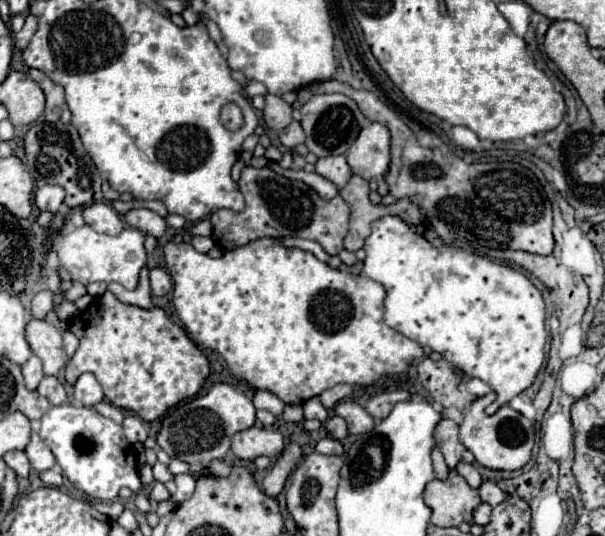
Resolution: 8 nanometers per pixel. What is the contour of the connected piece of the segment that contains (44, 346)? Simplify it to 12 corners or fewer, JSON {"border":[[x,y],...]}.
{"border":[[29,320],[27,342],[43,372],[57,376],[69,362],[61,330]]}

